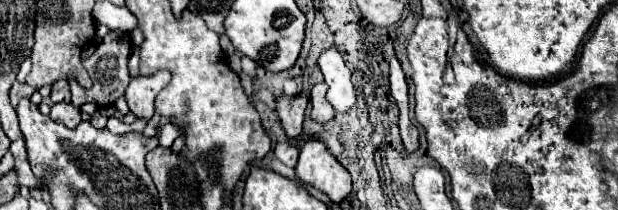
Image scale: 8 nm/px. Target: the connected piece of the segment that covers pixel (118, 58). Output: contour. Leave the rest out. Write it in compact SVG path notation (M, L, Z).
M111 29L101 45L95 49L95 53L87 59L83 59L83 67L87 69L89 77L93 79L93 85L89 89L81 87L75 79L69 79L69 85L71 85L71 93L73 93L73 105L79 107L83 103L95 103L97 107L109 107L113 105L121 95L125 95L125 89L131 81L131 75L129 75L129 67L127 67L127 61L129 61L129 53L131 53L131 37L127 31L123 29Z

